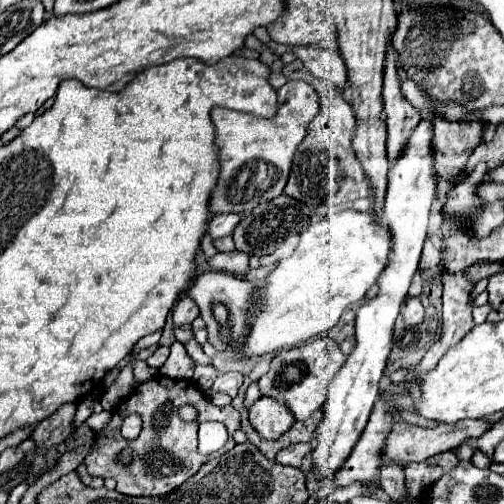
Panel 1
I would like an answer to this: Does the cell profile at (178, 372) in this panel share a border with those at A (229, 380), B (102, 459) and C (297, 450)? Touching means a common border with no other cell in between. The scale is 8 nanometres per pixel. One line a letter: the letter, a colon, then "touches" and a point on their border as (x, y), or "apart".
A: apart
B: touches (175, 378)
C: apart

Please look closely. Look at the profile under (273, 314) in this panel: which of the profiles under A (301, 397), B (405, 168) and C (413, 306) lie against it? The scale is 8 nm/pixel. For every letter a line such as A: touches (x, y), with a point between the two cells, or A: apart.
A: touches (288, 348)
B: touches (389, 252)
C: apart

